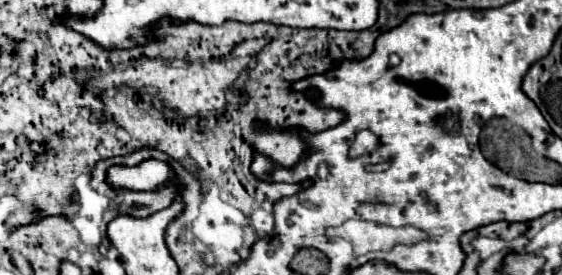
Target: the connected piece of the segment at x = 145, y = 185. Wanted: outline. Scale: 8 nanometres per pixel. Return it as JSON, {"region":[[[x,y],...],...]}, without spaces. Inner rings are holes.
{"region":[[[143,161],[137,167],[115,165],[109,169],[109,183],[115,187],[127,187],[133,191],[155,191],[161,183],[171,179],[171,169],[163,161]]]}

